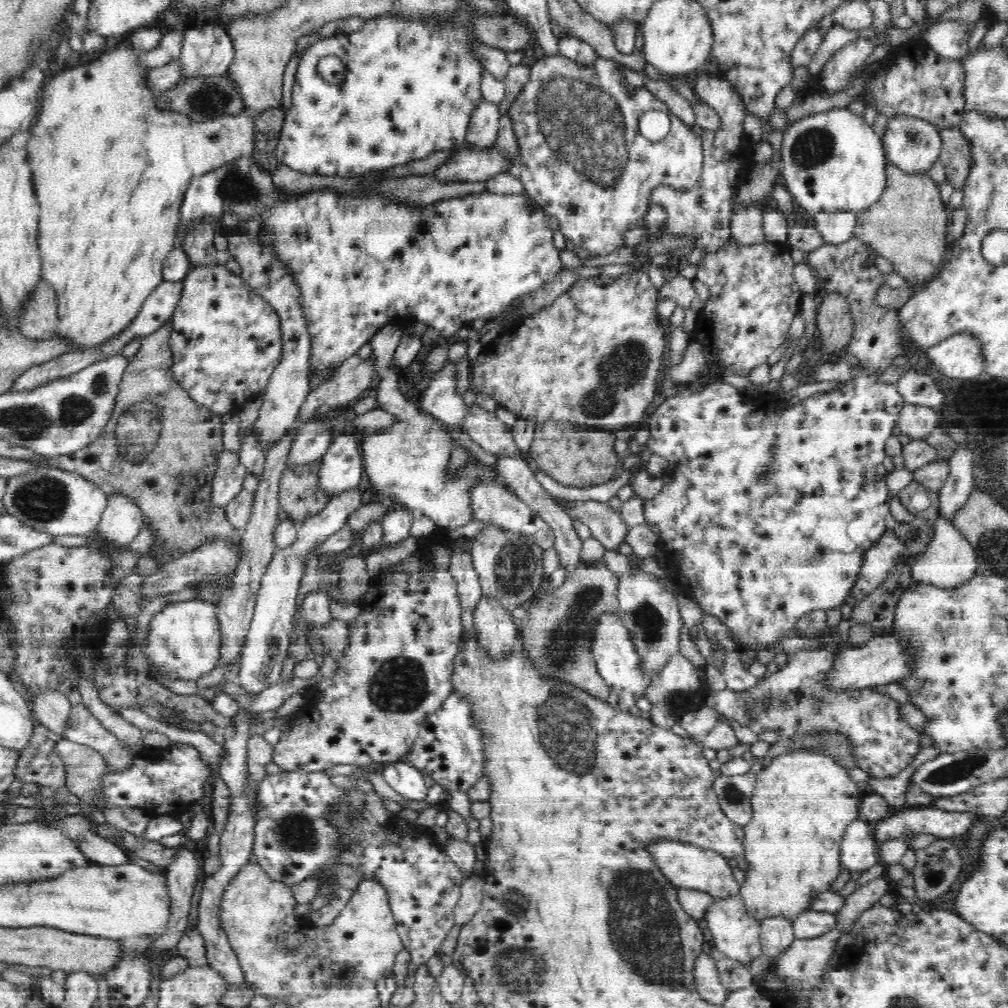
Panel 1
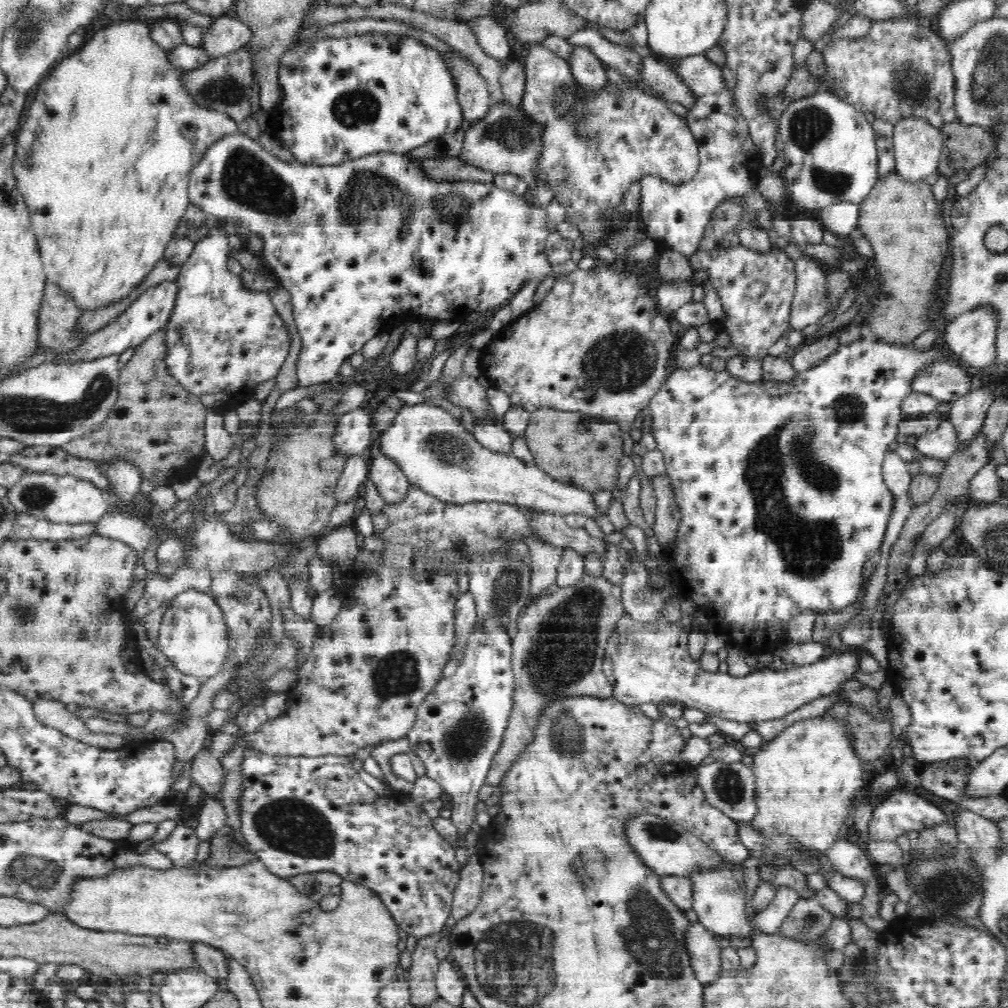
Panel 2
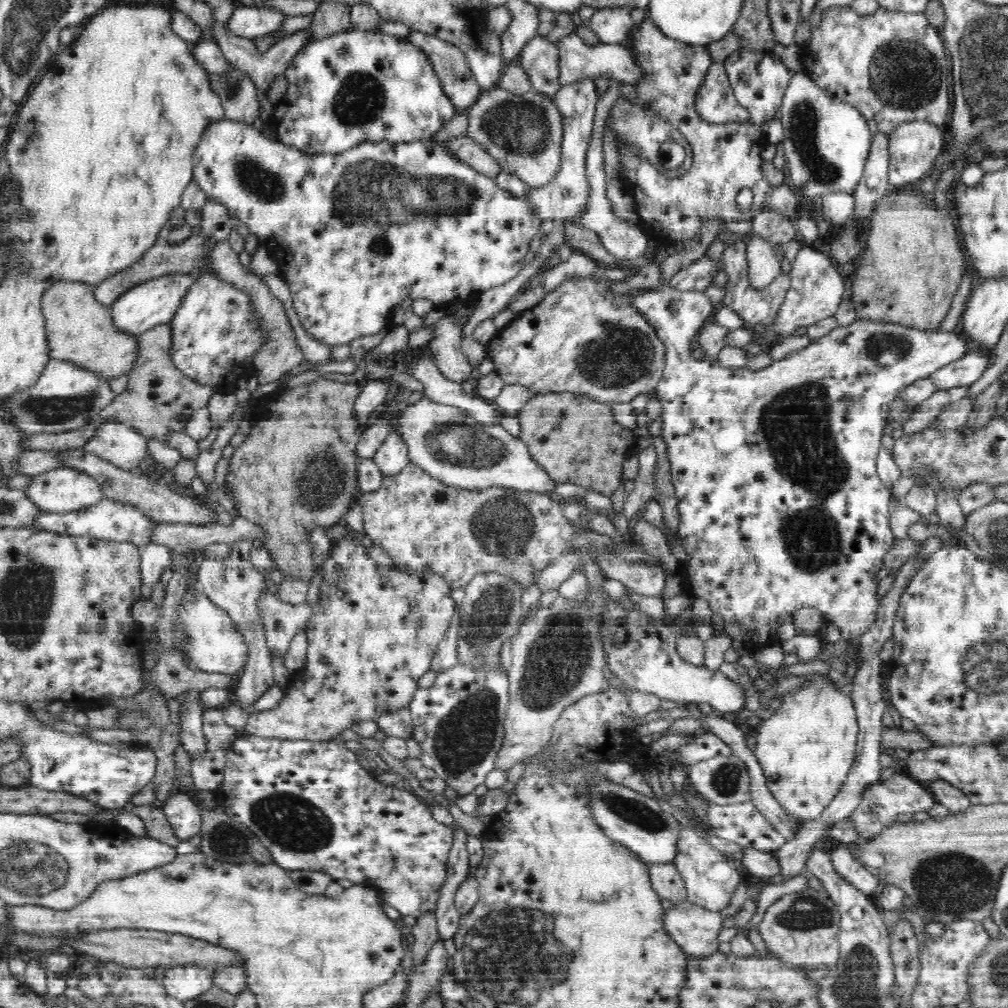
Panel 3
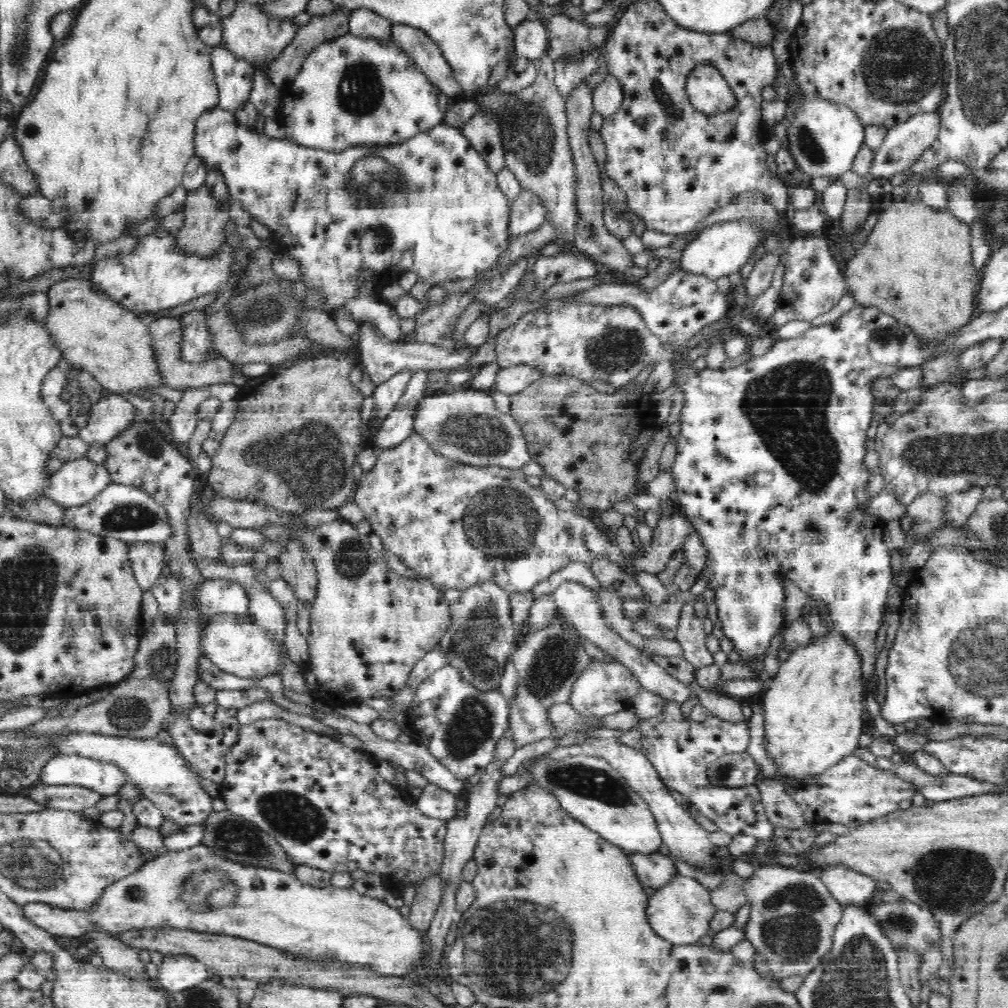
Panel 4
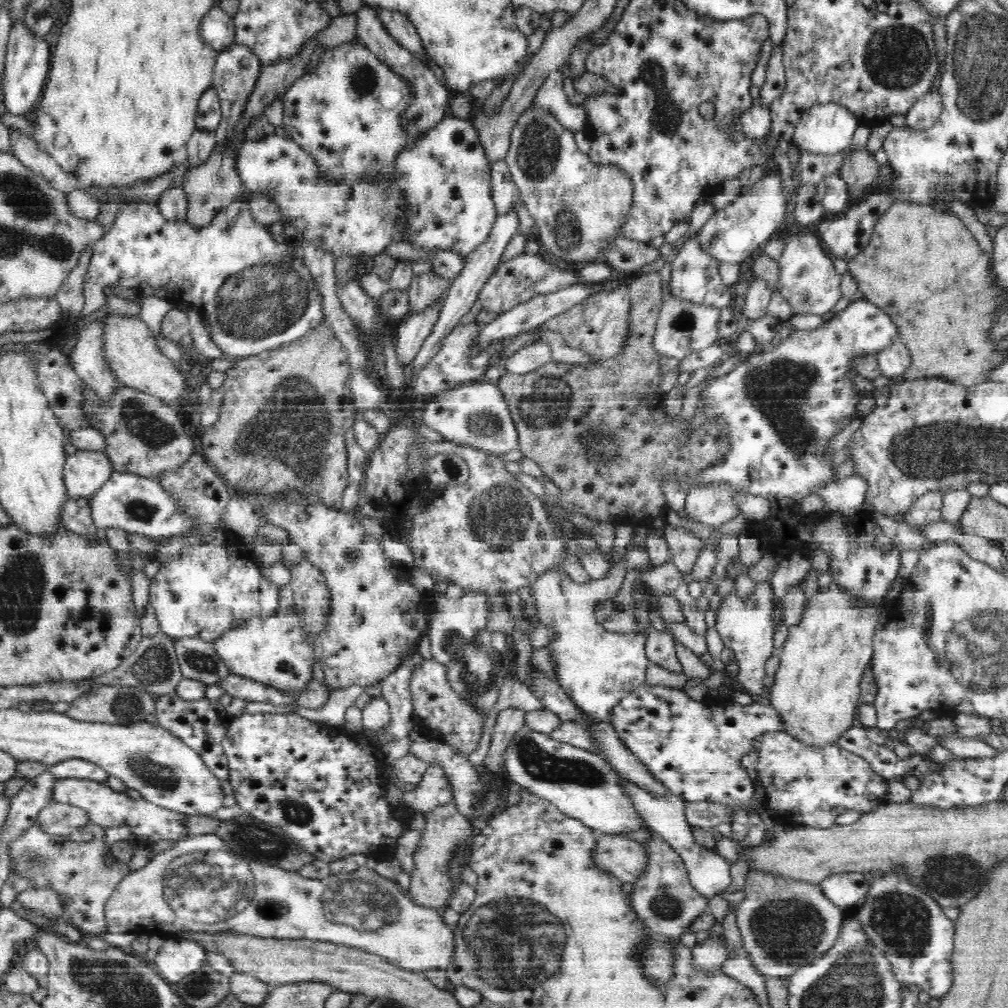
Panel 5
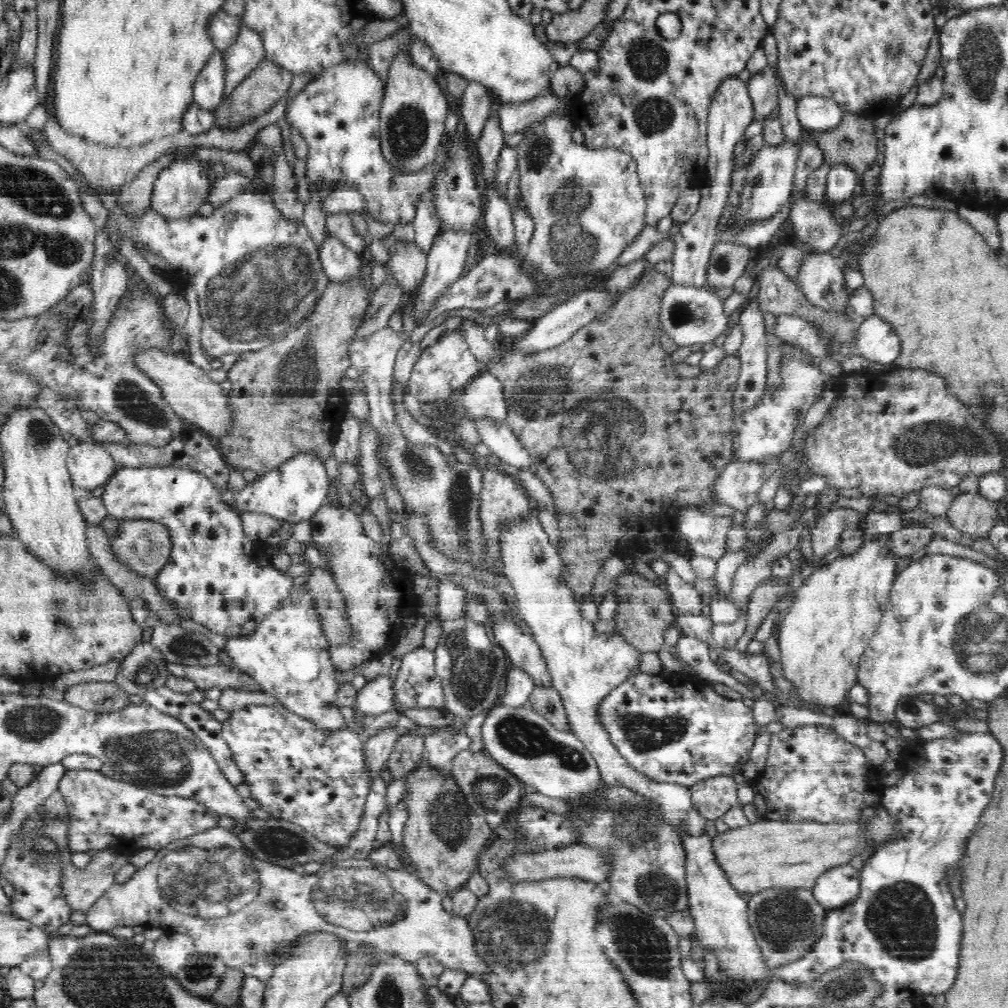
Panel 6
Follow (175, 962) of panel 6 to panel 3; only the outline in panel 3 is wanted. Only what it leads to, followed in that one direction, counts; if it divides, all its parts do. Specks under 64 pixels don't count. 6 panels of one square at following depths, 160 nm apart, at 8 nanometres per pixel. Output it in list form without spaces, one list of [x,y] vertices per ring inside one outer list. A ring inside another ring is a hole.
[[[194,965],[167,968],[163,974],[163,990],[179,1002],[204,994],[214,984],[214,973]]]

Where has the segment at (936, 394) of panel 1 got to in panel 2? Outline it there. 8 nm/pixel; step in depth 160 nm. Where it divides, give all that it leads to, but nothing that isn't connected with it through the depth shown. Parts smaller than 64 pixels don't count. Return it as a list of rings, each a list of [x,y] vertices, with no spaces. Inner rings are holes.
[[[987,306],[964,312],[942,330],[944,344],[962,366],[991,366],[996,363],[997,322],[995,314]],[[937,361],[929,365],[912,380],[912,391],[934,396],[940,403],[954,403],[965,396],[972,386],[966,370],[949,361]]]

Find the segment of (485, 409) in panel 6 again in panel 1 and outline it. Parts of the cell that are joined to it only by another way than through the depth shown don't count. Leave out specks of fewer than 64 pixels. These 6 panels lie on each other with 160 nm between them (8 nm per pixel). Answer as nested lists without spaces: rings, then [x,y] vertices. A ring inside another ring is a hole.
[[[396,321],[384,325],[371,341],[378,380],[374,392],[375,407],[390,412],[395,416],[395,421],[388,427],[388,432],[382,430],[382,434],[368,436],[362,440],[364,473],[368,474],[376,492],[382,492],[394,500],[400,500],[402,504],[408,504],[410,509],[416,509],[419,514],[431,518],[438,528],[458,528],[472,520],[470,490],[476,484],[497,484],[502,482],[502,479],[495,468],[480,464],[472,457],[453,475],[448,475],[447,465],[450,464],[452,450],[455,449],[450,429],[440,419],[418,411],[410,397],[400,392],[401,369],[394,366],[393,355],[404,334],[400,322]],[[553,498],[573,519],[587,524],[591,536],[597,538],[606,550],[616,550],[625,542],[629,526],[623,521],[619,511],[614,511],[607,502],[598,500],[570,501]]]

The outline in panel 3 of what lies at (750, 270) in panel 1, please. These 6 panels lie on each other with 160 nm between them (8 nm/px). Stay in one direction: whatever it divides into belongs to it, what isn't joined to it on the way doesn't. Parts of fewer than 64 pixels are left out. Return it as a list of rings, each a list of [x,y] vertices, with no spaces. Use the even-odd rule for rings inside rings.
[[[746,240],[736,241],[728,245],[719,258],[720,270],[724,270],[729,276],[729,281],[723,287],[723,304],[730,307],[742,320],[744,329],[752,330],[756,324],[762,326],[772,326],[777,320],[778,311],[781,310],[782,303],[785,302],[785,294],[789,291],[791,282],[787,271],[787,264],[784,262],[782,272],[775,277],[774,282],[764,288],[754,288],[749,280],[749,265],[747,264],[747,243]]]

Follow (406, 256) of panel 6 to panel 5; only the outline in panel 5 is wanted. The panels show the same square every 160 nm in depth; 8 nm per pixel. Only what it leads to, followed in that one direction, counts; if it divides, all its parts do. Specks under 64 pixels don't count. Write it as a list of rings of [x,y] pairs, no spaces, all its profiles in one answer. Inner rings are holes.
[[[432,270],[423,274],[412,274],[407,288],[410,313],[425,311],[438,299],[444,300],[450,285],[451,280],[435,275]]]

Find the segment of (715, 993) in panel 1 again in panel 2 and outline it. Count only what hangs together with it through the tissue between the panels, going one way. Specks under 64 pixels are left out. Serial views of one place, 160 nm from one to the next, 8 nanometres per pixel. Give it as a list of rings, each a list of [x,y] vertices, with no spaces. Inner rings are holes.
[[[700,921],[689,924],[686,950],[689,950],[690,968],[702,986],[710,986],[720,978],[722,961],[718,945],[718,936],[706,929]]]

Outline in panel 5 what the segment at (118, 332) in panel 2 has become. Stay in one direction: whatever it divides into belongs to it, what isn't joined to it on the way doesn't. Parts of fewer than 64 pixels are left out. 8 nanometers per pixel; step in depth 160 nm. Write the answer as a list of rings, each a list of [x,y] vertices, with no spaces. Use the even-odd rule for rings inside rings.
[[[241,197],[232,201],[226,208],[223,208],[216,214],[210,224],[202,228],[194,227],[194,225],[188,223],[186,220],[171,223],[163,218],[160,209],[154,203],[122,203],[114,222],[112,222],[112,226],[108,228],[101,239],[98,239],[90,246],[94,247],[94,256],[92,256],[92,262],[89,262],[86,273],[86,288],[84,288],[84,292],[86,292],[86,306],[84,306],[84,310],[86,312],[82,312],[82,322],[91,314],[97,314],[97,312],[106,308],[104,287],[124,284],[124,286],[136,288],[136,290],[142,288],[142,294],[154,294],[154,296],[166,298],[166,300],[172,301],[175,304],[177,302],[188,302],[192,308],[199,311],[203,321],[212,326],[210,328],[210,331],[212,331],[212,334],[210,334],[210,337],[212,337],[211,340],[224,353],[224,358],[230,362],[236,362],[236,360],[244,360],[244,358],[261,355],[262,352],[273,351],[274,348],[280,348],[288,343],[294,343],[296,340],[302,340],[302,336],[309,335],[310,332],[321,326],[321,322],[324,319],[322,295],[320,295],[320,291],[316,287],[316,281],[314,281],[308,265],[300,257],[296,257],[292,253],[292,247],[290,247],[289,242],[278,242],[274,238],[270,231],[270,226],[256,223],[252,219],[249,202],[243,201]]]

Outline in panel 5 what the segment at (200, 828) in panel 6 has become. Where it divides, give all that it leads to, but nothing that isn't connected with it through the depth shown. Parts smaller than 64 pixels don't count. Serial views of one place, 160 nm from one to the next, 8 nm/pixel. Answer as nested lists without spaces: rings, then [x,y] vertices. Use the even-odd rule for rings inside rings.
[[[56,779],[54,788],[51,789],[51,798],[53,802],[78,806],[82,811],[86,811],[90,822],[98,824],[100,827],[116,829],[116,827],[126,824],[130,828],[132,836],[148,839],[150,843],[157,843],[161,840],[180,841],[187,837],[185,819],[188,819],[189,816],[153,804],[144,797],[134,800],[126,791],[117,792],[104,783],[93,782],[90,779]]]

